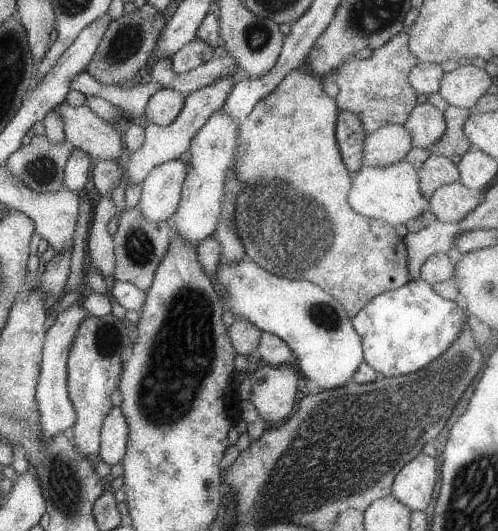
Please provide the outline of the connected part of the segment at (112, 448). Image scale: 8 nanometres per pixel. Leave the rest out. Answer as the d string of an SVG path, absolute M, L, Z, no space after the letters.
M111 406L101 422L98 455L107 465L119 463L126 450L128 427L120 407Z

